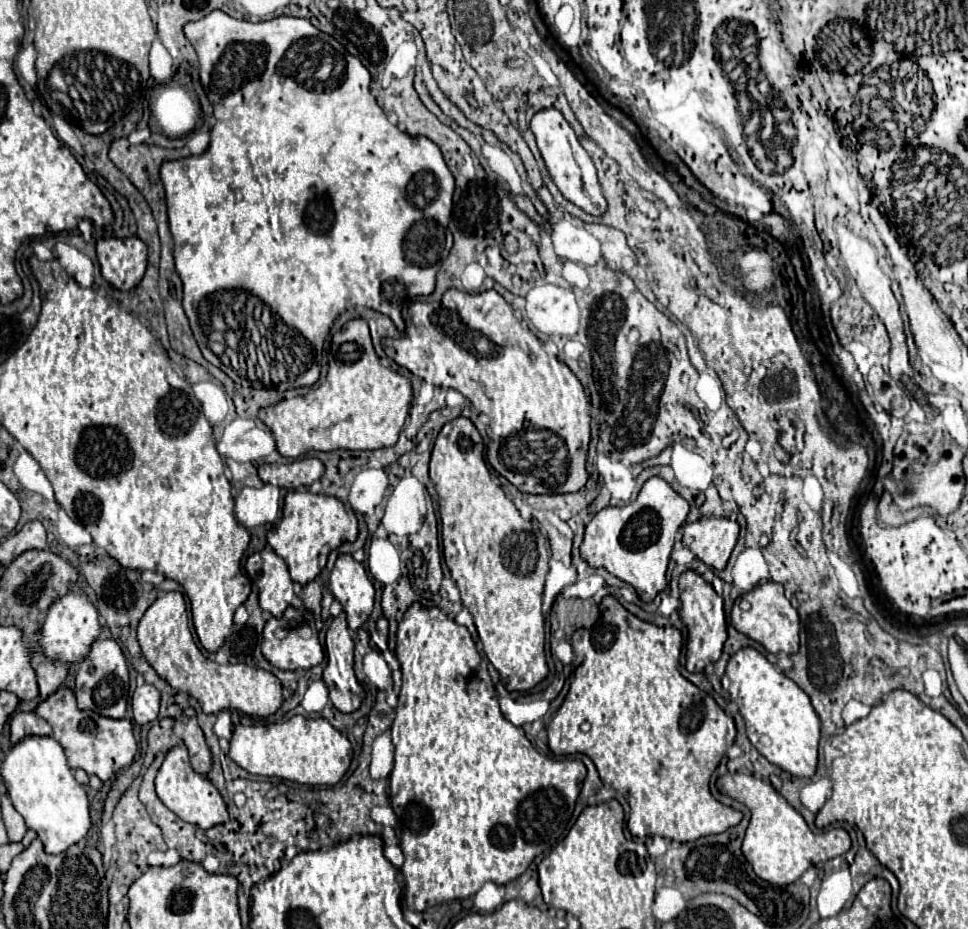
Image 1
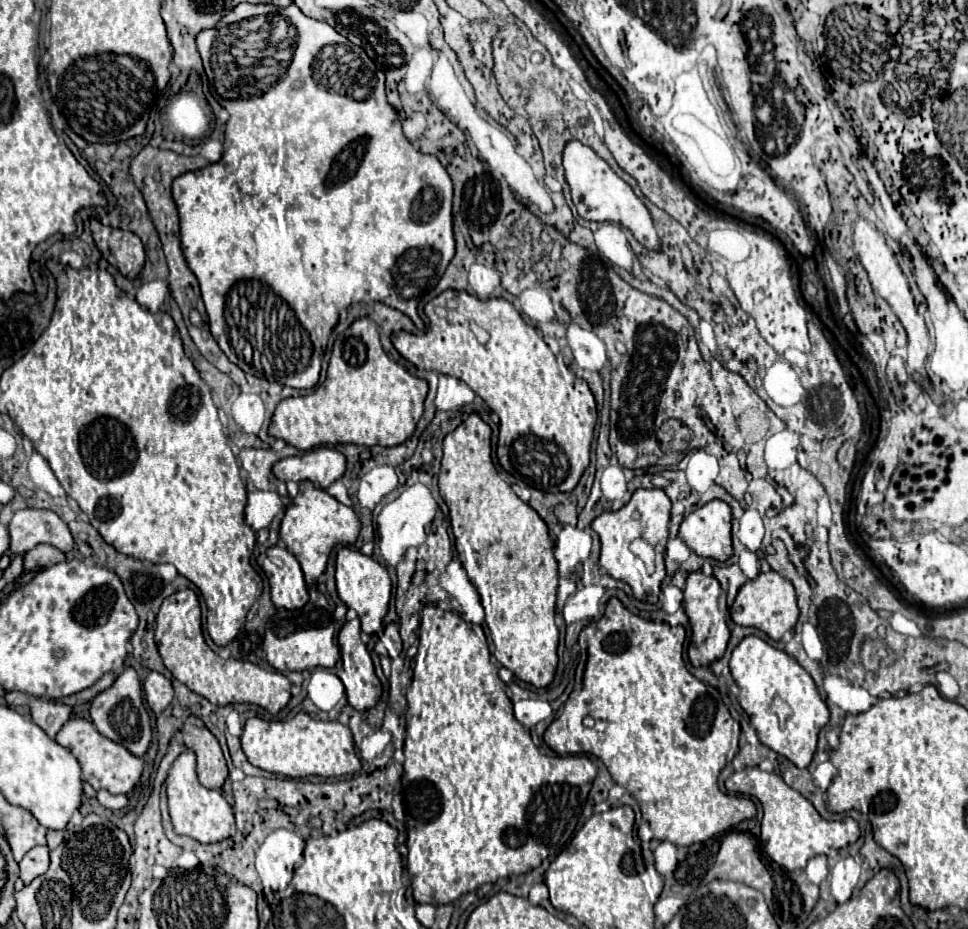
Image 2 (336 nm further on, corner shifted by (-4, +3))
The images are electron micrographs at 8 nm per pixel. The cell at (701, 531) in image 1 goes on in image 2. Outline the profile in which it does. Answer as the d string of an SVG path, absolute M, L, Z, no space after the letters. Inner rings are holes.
M712 500L682 520L678 536L698 556L726 562L732 556L730 522L730 506L722 500Z

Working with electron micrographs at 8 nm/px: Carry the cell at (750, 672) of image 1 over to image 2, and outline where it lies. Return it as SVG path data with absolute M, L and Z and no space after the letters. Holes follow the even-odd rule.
M746 636L732 652L729 668L736 686L740 688L738 702L750 716L762 744L786 756L798 768L806 768L816 752L818 732L828 724L830 712L820 698L810 674L784 650L770 646L758 636ZM776 698L786 704L786 718L776 712Z

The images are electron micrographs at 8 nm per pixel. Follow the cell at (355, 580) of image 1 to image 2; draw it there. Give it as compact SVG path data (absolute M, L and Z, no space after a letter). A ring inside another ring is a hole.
M342 548L336 556L336 586L340 600L358 612L358 618L362 622L362 632L376 634L382 630L382 620L388 612L390 596L392 596L392 582L388 576L388 570L380 566L374 558L364 556L358 550Z

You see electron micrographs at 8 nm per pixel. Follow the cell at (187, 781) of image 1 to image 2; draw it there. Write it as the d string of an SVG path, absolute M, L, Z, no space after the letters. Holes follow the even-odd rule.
M184 750L172 764L166 780L168 788L168 808L172 816L172 824L176 834L190 836L202 844L220 842L224 838L234 836L234 814L230 804L224 800L224 796L218 790L208 790L198 782L196 776L196 756L192 750Z

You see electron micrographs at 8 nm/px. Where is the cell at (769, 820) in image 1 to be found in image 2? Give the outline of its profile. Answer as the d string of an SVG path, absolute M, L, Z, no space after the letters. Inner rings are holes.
M744 768L734 772L726 780L726 790L732 794L754 796L762 802L764 820L762 820L762 836L760 842L766 854L786 870L804 868L806 860L818 854L828 854L830 850L840 850L848 844L854 844L860 838L860 826L854 818L845 816L838 820L824 820L818 810L808 802L800 792L786 786L782 776L774 772L762 772L760 768Z

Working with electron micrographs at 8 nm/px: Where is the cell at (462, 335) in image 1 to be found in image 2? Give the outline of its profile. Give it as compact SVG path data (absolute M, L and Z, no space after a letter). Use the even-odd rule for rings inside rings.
M446 290L446 292L442 292L440 296L436 296L434 300L430 300L430 302L424 306L424 310L426 310L426 316L428 316L428 320L430 320L430 328L428 328L424 334L418 334L418 336L416 336L416 334L410 334L410 332L396 332L396 334L392 336L392 344L396 346L396 350L398 350L406 360L410 360L416 368L436 370L436 372L440 372L440 374L448 374L448 376L454 376L454 378L466 382L466 384L488 404L488 408L494 410L494 412L500 416L500 436L498 436L496 454L498 454L500 466L502 466L506 472L510 472L516 480L522 480L526 486L536 488L536 490L542 490L542 492L570 492L570 490L574 490L574 486L578 484L582 472L584 472L586 466L590 464L590 444L592 444L594 426L596 426L596 418L598 418L598 414L596 414L596 402L594 396L592 396L592 392L590 392L590 388L588 388L588 384L586 384L584 380L576 378L576 375L571 372L561 356L557 357L552 354L552 350L550 350L548 344L544 342L544 338L542 338L540 334L536 334L536 332L538 332L537 329L534 326L530 326L530 324L526 324L526 322L522 320L522 316L518 314L518 310L516 310L508 300L504 300L504 298L492 298L492 300L482 302L482 300L478 300L476 296L470 296L470 294L464 292L464 290ZM470 320L474 320L480 328L488 330L490 340L488 340L486 344L480 344L480 342L476 340L474 332L470 330Z

